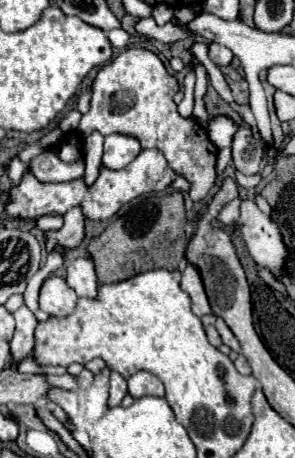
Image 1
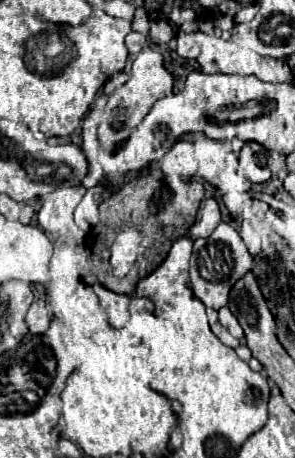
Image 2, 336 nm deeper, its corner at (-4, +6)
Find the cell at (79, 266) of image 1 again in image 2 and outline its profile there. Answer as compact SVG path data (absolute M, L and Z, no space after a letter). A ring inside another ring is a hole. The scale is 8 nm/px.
M94 285L92 289L98 295L100 305L104 307L104 311L108 315L108 323L114 329L122 327L128 321L128 297L126 295L116 295L116 293L100 287L100 285Z

